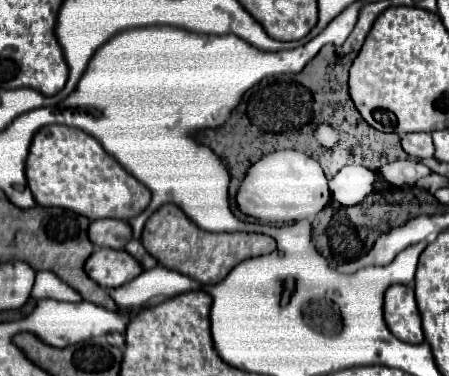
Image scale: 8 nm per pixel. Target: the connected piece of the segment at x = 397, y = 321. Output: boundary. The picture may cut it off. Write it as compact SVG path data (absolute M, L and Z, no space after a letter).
M394 284L384 294L384 320L390 332L410 344L424 342L420 312L410 284Z

